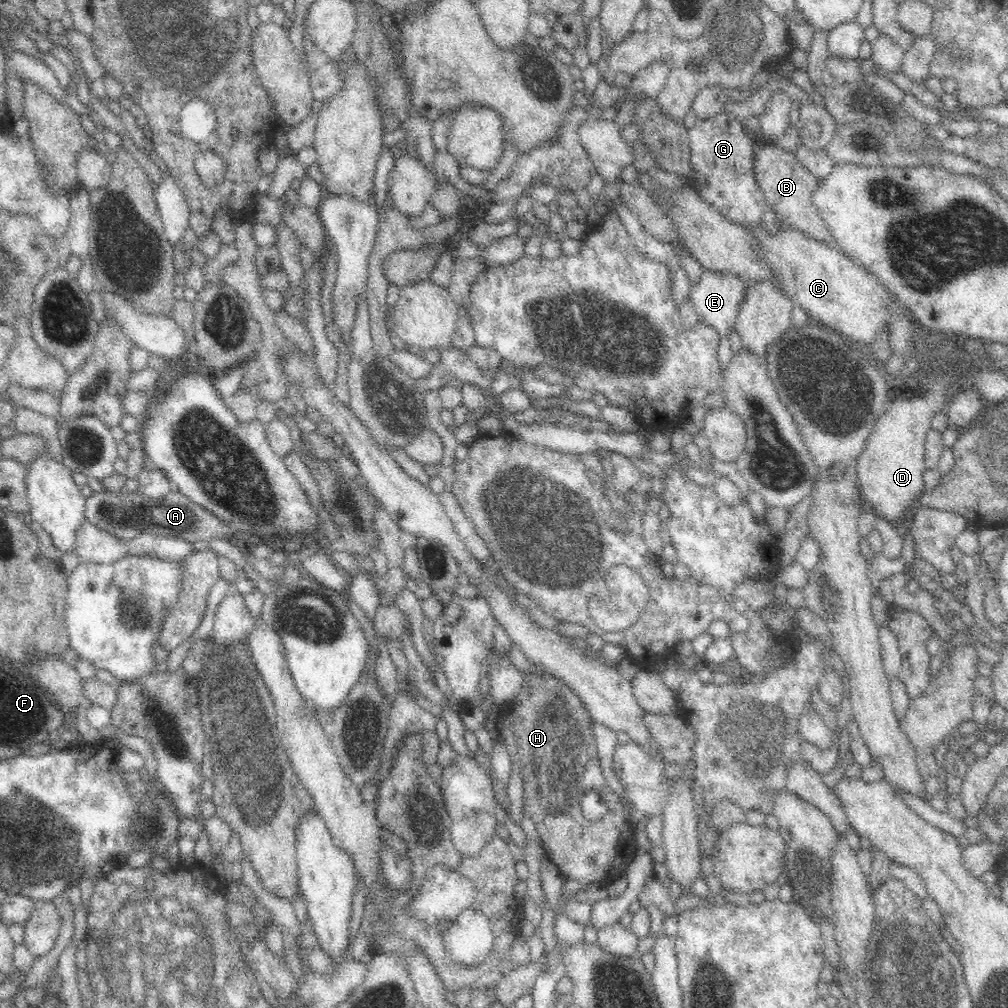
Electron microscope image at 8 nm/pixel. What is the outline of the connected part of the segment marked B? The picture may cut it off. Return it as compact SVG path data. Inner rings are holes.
M761 144L760 150L756 150L754 177L756 177L756 182L762 189L765 202L777 213L778 227L792 226L822 243L826 243L831 247L838 247L830 232L826 230L820 215L812 207L810 194L814 192L818 180L812 174L808 174L808 171L796 158L796 154L792 150L781 149L780 146Z

